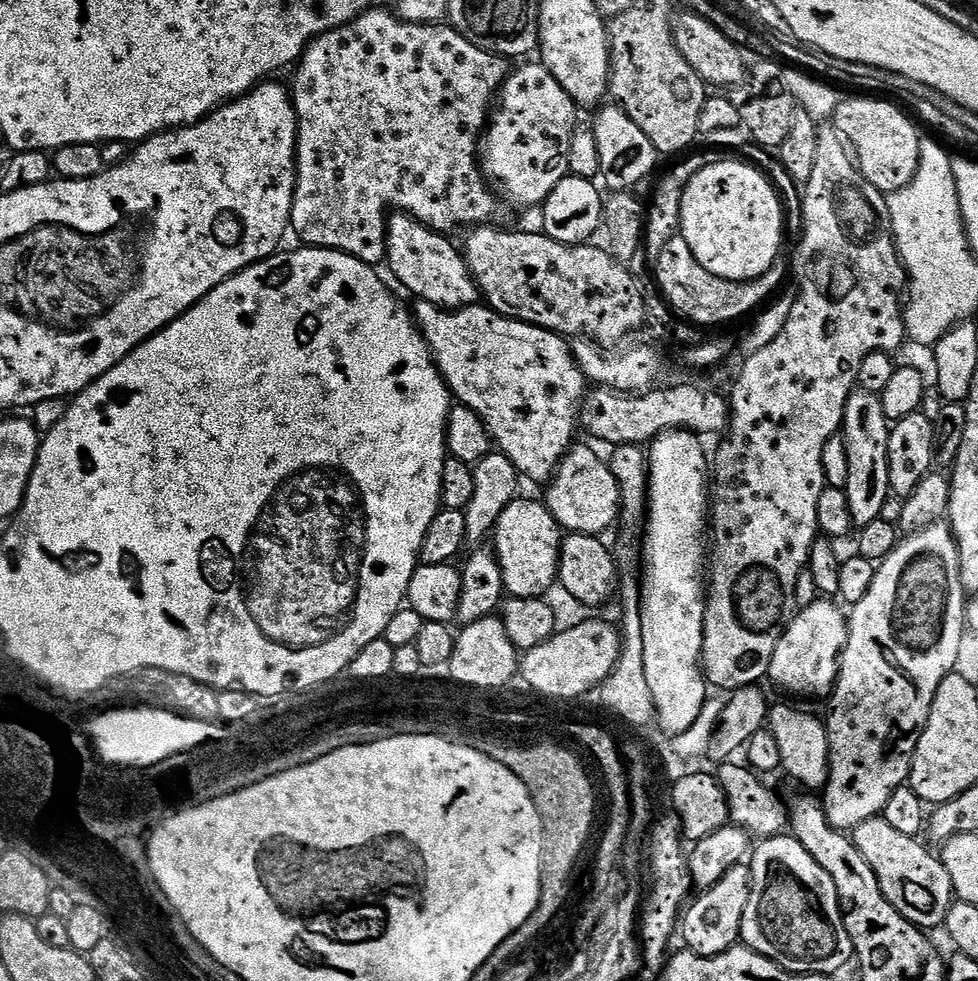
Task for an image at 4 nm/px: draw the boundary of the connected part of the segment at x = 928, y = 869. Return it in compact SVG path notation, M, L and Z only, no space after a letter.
M882 818L862 822L862 826L852 829L850 835L862 858L870 862L870 870L874 870L878 886L882 886L882 894L886 894L890 906L921 930L939 929L954 902L950 874L946 874L946 866L939 855L919 844L921 841L917 837L894 830L894 826Z

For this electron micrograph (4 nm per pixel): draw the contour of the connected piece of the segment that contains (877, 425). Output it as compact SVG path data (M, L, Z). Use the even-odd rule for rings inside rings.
M861 390L853 391L848 397L842 425L846 458L850 462L850 478L846 478L846 486L843 489L846 502L850 502L852 523L857 529L870 526L870 522L880 519L882 508L892 491L888 453L889 431L890 421L886 418L886 410L882 410L879 395Z

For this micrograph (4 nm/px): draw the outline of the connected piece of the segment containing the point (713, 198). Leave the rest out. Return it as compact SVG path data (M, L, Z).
M720 158L716 163L706 166L706 170L698 170L698 174L690 178L686 194L682 194L679 235L683 236L686 246L690 246L694 258L698 258L698 262L702 262L710 274L718 274L718 278L753 280L766 274L766 270L770 270L770 266L781 259L780 243L784 240L784 230L786 231L785 209L782 207L782 196L777 192L773 181L740 160Z

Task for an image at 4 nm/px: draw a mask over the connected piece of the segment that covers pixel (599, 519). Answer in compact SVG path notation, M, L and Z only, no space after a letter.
M573 443L568 453L560 459L546 503L550 514L554 514L565 533L603 537L607 528L612 530L617 527L620 518L620 487L609 461L605 457L603 460L590 445L580 443Z

